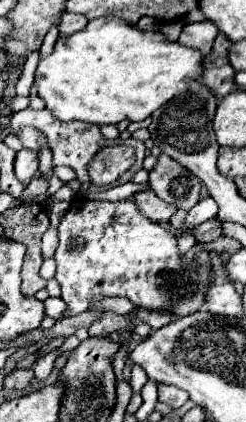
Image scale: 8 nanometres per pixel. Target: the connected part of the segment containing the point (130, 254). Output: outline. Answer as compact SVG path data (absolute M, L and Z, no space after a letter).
M79 199L73 201L71 209L65 213L59 225L59 247L55 253L57 273L55 279L61 285L61 299L67 303L63 317L73 317L89 309L93 299L101 297L125 297L139 309L147 311L163 311L175 317L185 317L201 309L207 299L207 289L215 283L211 261L197 263L185 261L177 249L177 237L171 229L149 221L147 217L139 215L139 209L133 199L127 201L89 201Z

